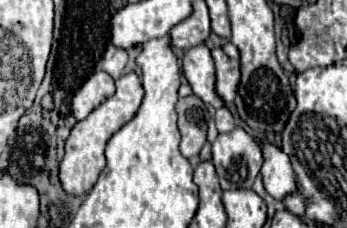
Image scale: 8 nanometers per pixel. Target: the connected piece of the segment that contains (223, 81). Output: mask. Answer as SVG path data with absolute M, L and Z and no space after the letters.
M213 48L211 54L217 68L217 94L225 100L225 104L233 104L235 90L239 88L239 78L241 78L239 60L229 58L221 48Z

